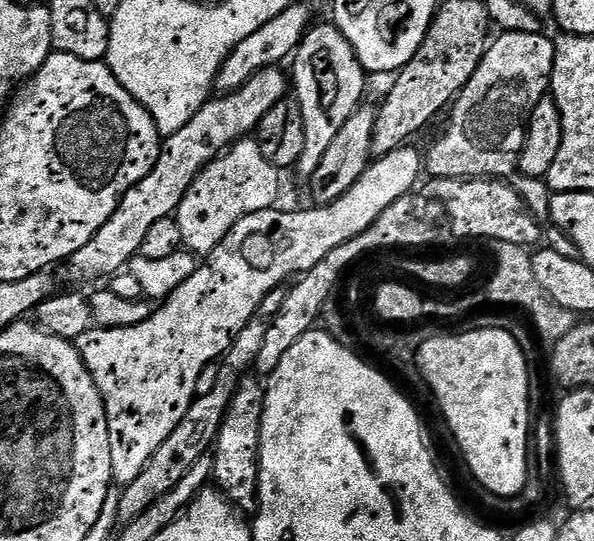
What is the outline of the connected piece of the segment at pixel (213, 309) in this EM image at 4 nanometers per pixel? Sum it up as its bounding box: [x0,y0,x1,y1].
[75,145,422,485]

